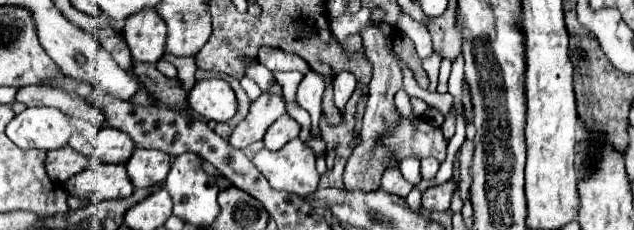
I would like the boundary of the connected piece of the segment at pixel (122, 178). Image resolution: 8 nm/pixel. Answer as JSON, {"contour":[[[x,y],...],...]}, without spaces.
{"contour":[[[124,164],[90,166],[68,178],[62,186],[70,196],[90,202],[128,198],[134,192]]]}

